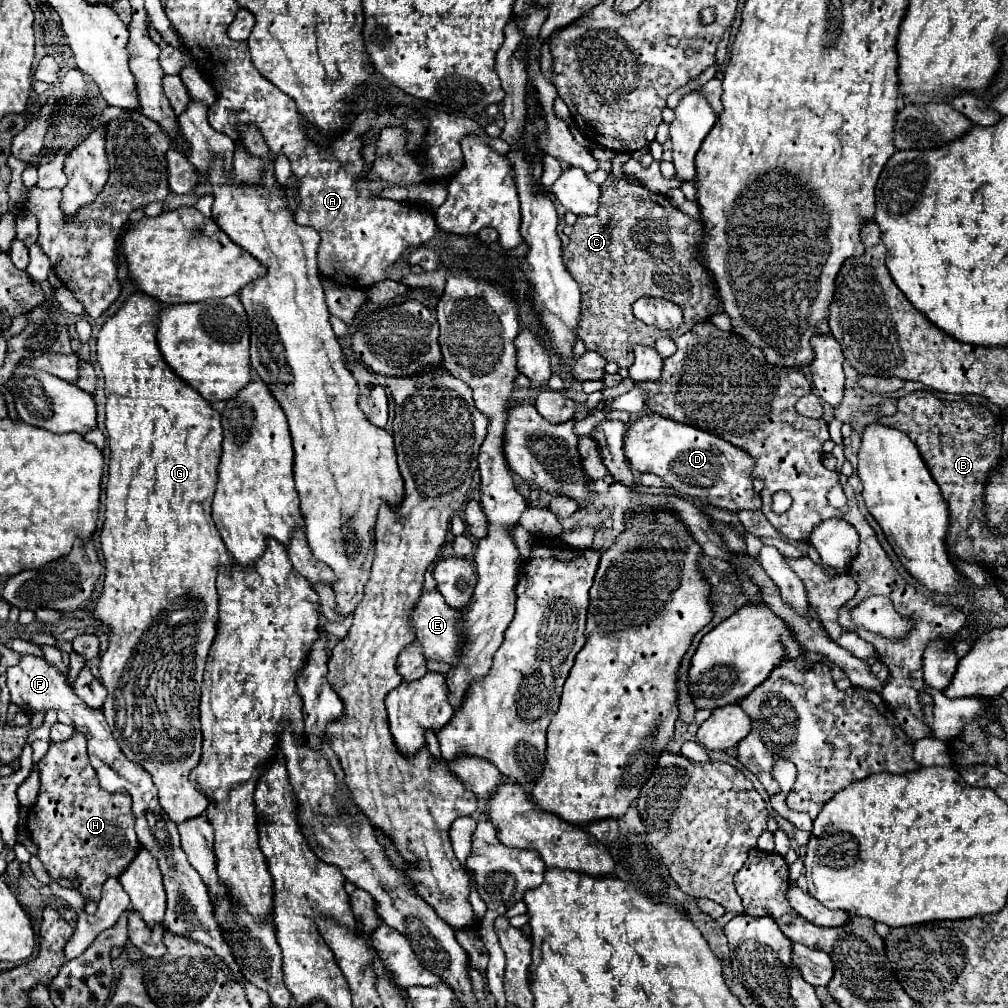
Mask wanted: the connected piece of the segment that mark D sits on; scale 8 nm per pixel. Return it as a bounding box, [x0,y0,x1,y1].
[624,414,760,508]

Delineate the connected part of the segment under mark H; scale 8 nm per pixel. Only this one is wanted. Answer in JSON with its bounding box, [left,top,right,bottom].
[28,734,140,900]

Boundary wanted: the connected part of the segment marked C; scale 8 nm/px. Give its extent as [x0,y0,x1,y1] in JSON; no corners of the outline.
[562,176,718,368]

